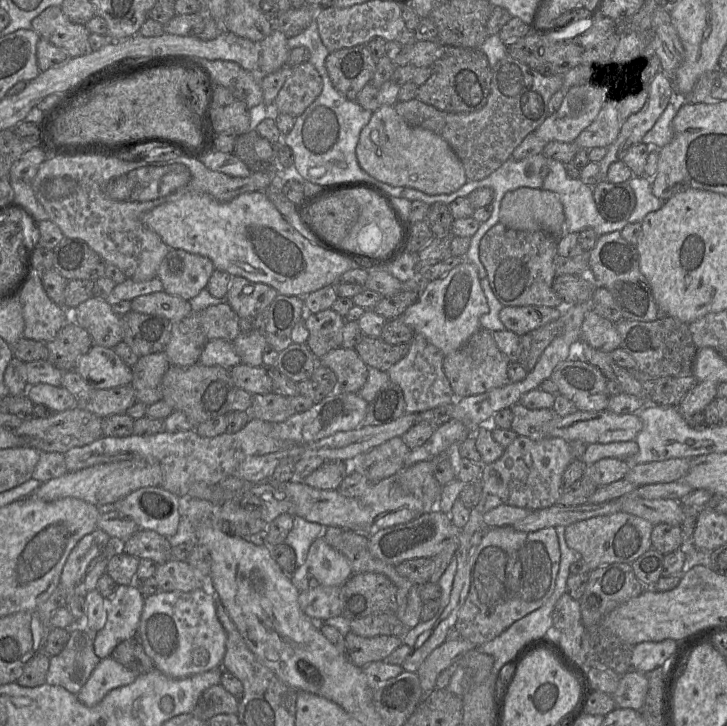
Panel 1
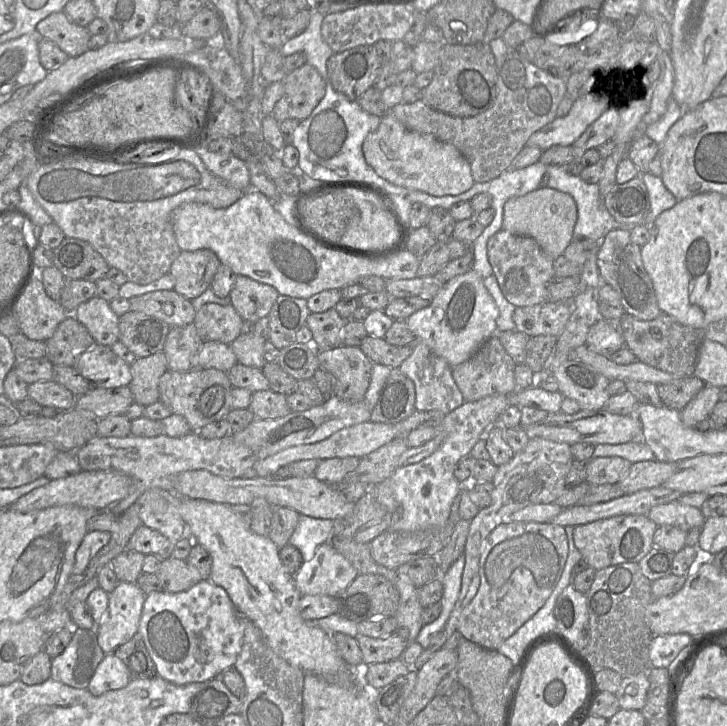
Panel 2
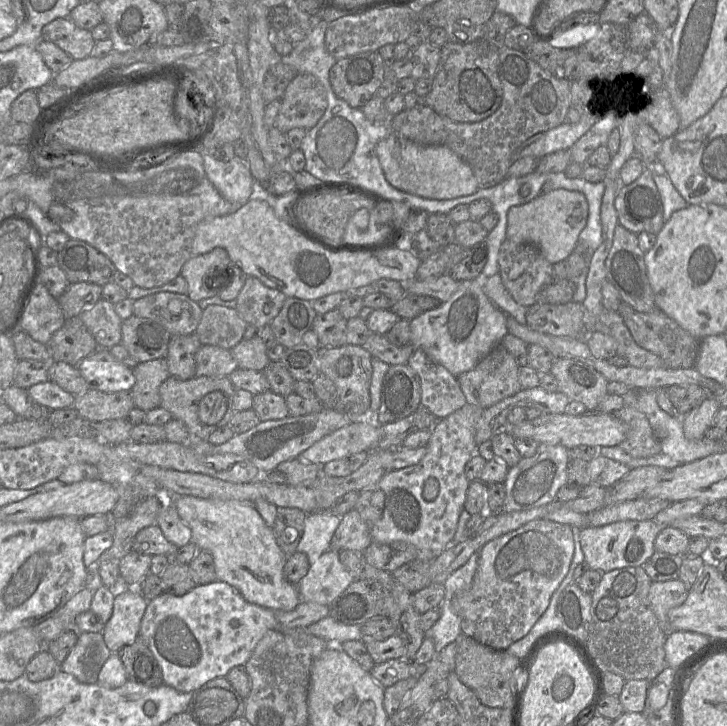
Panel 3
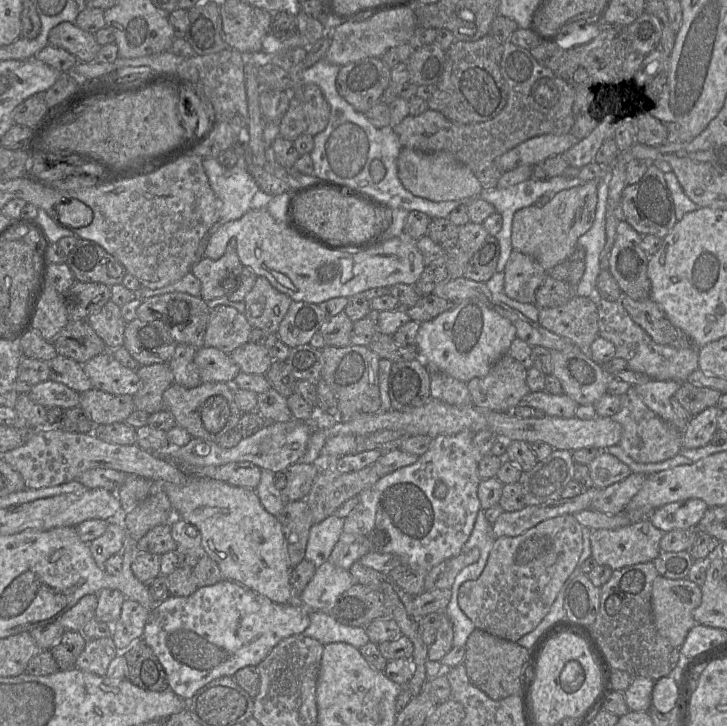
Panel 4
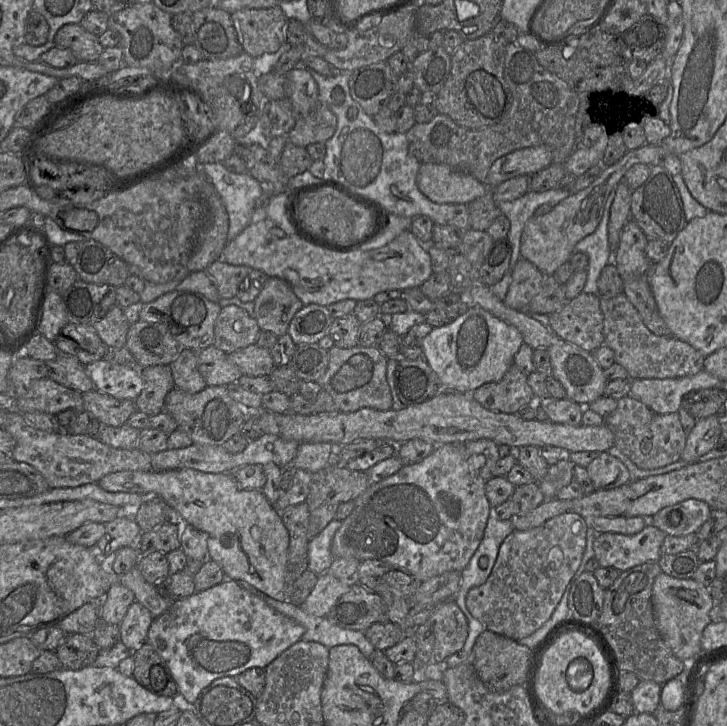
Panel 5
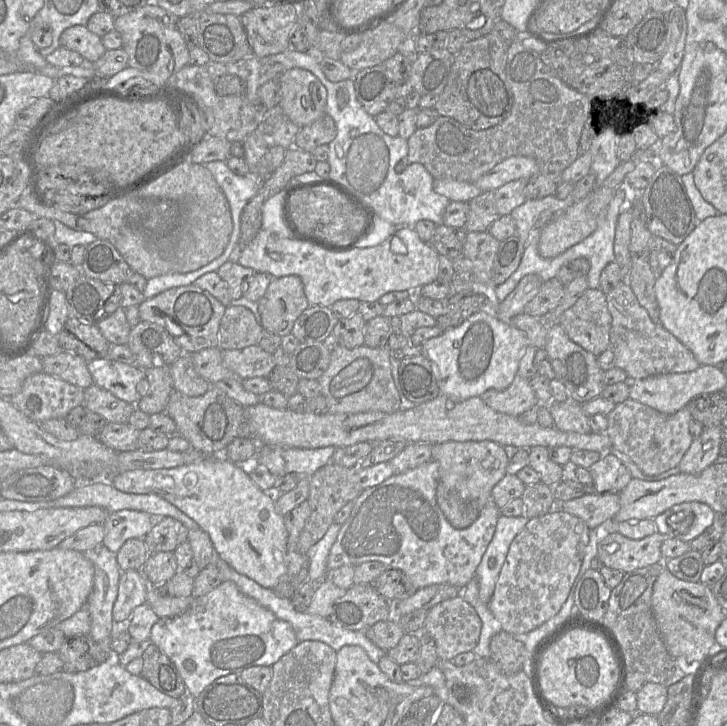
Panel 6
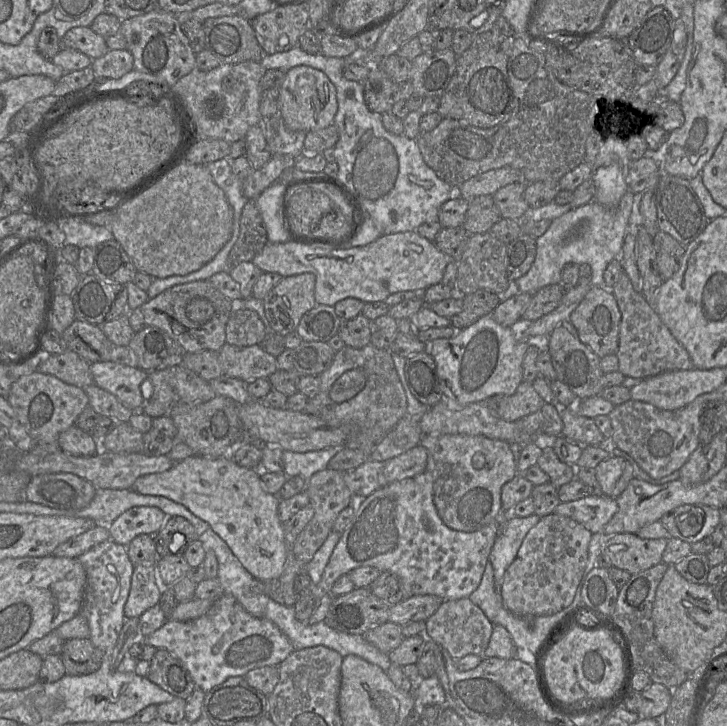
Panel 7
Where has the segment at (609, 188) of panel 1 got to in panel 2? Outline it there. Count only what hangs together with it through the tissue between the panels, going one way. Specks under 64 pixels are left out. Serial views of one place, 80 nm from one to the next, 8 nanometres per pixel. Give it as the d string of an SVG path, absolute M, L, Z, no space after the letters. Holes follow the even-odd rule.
M639 174L624 184L615 184L603 197L603 205L609 214L622 228L627 228L629 231L645 223L650 209L642 175Z

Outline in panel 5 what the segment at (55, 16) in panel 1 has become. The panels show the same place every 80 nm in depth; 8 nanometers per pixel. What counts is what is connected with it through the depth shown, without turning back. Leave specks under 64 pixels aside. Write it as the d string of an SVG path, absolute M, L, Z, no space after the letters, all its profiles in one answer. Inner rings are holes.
M80 24L62 26L54 37L55 46L70 49L82 62L97 62L104 48L98 37Z

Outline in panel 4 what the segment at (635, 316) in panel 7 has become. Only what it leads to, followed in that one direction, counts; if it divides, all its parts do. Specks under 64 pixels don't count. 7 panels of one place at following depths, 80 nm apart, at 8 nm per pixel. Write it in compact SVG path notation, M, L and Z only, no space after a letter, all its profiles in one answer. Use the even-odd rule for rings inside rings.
M597 299L599 336L615 346L615 358L624 359L627 368L648 376L651 380L685 382L687 377L699 369L699 348L676 349L655 343L636 324L624 309L621 301Z

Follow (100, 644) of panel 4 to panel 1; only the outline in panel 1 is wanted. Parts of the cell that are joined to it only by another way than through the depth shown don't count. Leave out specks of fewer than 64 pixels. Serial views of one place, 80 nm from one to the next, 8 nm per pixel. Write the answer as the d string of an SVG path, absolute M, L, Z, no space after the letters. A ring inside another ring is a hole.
M83 625L71 627L63 650L50 657L45 683L61 686L76 695L101 660L93 648L95 633Z

